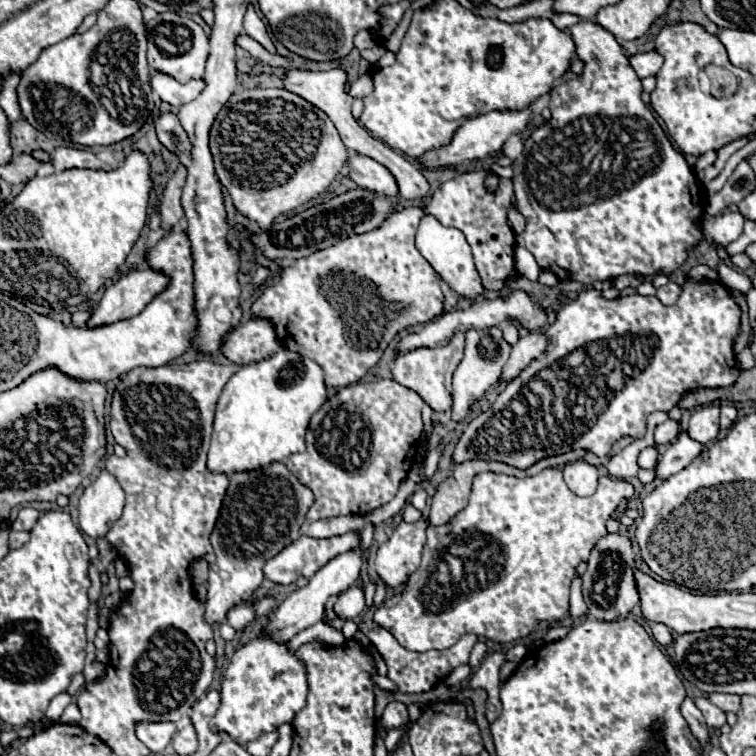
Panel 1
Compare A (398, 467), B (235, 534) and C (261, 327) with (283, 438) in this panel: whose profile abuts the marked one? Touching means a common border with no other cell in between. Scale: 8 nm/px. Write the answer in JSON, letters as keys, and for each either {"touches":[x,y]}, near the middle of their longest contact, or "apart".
{"A":{"touches":[306,431]},"B":{"touches":[256,467]},"C":{"touches":[262,359]}}

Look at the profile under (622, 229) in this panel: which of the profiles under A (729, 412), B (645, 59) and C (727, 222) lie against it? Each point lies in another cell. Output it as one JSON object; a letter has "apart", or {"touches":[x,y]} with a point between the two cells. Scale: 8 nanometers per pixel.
{"A":"apart","B":{"touches":[633,69]},"C":{"touches":[701,227]}}

